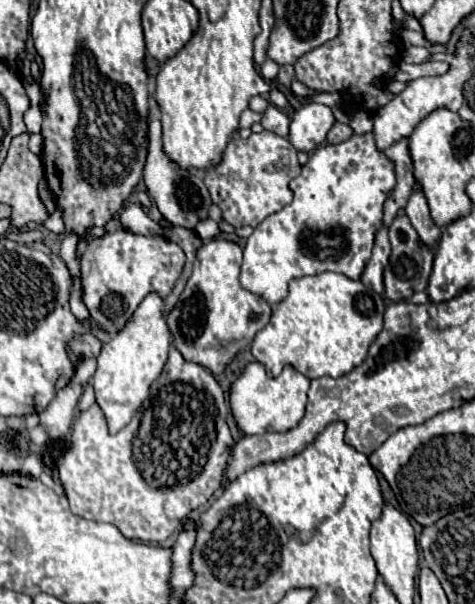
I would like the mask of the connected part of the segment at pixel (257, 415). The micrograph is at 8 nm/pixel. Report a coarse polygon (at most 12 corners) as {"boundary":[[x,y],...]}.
{"boundary":[[247,364],[231,386],[237,426],[287,432],[305,414],[309,378]]}

